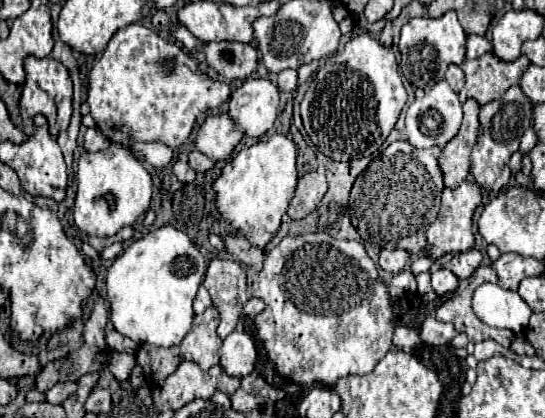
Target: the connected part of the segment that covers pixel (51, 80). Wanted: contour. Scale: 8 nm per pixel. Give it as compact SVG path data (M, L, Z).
M29 56L25 60L25 72L27 72L27 82L23 86L23 96L21 96L21 118L23 118L23 132L27 136L33 134L33 116L35 114L43 114L47 120L49 120L49 132L53 138L57 138L60 132L63 132L59 126L57 126L57 98L71 98L71 108L73 108L73 82L67 74L67 68L53 60L53 58L35 58L35 56Z

